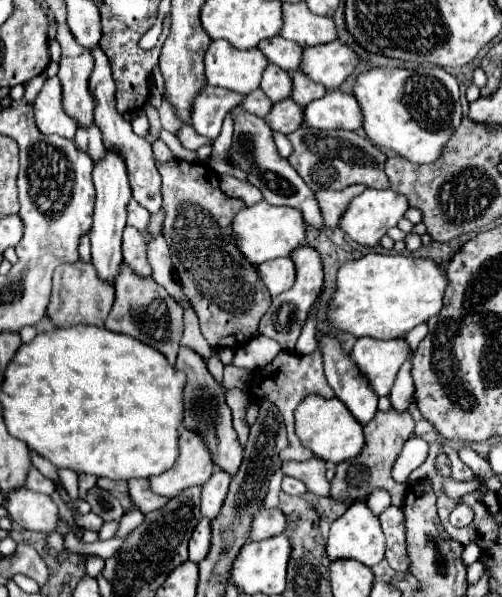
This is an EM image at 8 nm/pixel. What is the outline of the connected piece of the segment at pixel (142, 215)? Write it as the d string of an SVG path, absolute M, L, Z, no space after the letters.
M130 200L130 202L128 202L126 212L128 212L126 224L138 228L144 236L148 236L148 234L146 234L146 228L148 228L148 222L150 222L150 212L148 212L146 208L142 208L136 200Z

